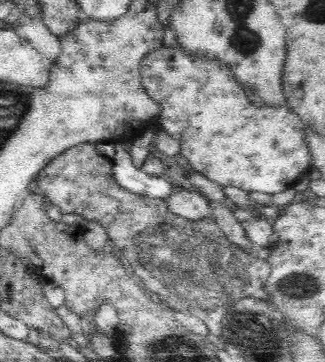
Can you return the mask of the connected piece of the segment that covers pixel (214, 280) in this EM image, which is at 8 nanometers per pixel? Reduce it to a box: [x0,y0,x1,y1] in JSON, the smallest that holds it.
[36,142,270,343]

